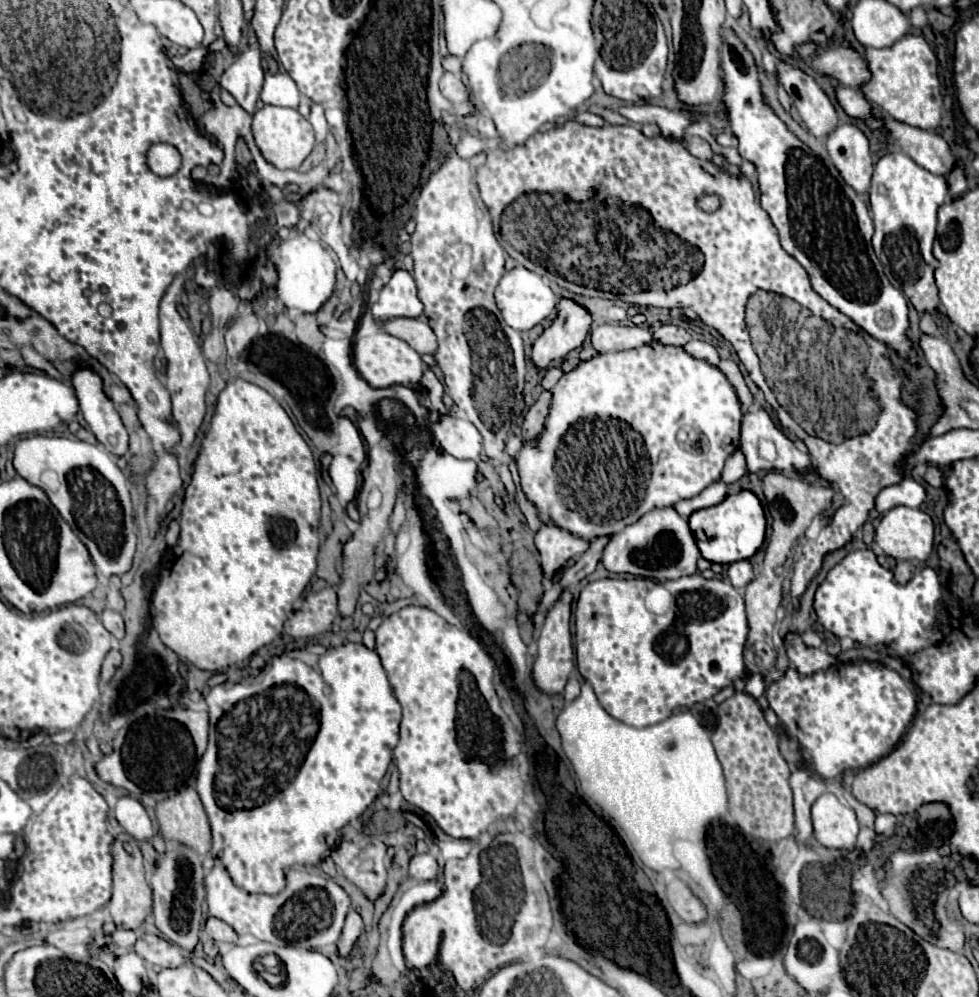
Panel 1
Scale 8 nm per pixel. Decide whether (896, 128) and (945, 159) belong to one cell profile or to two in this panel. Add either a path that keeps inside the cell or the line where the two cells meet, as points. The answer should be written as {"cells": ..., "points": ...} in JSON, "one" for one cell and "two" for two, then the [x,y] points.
{"cells":"one","points":[[938,143]]}

